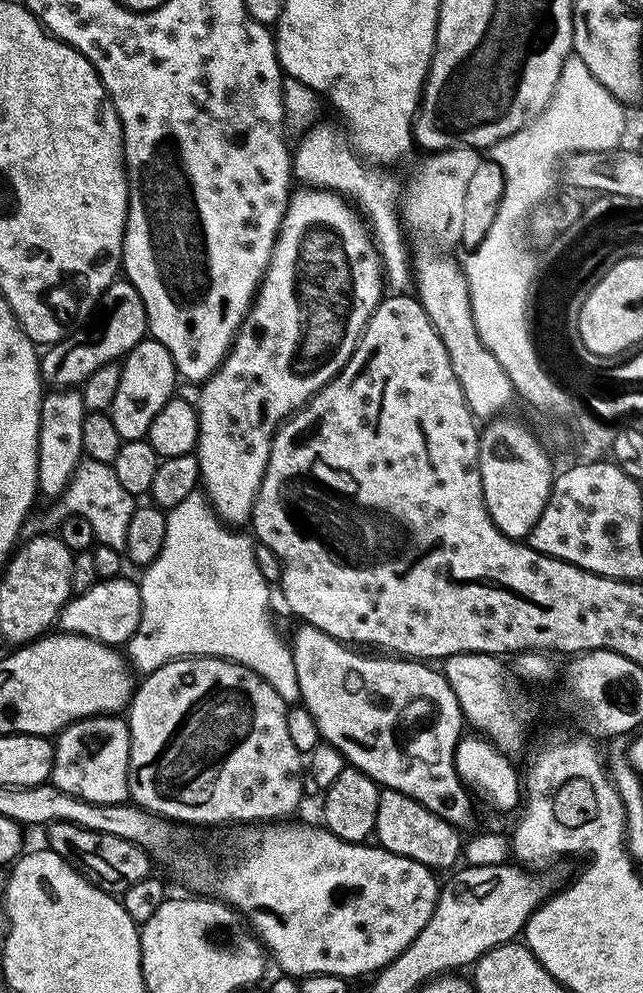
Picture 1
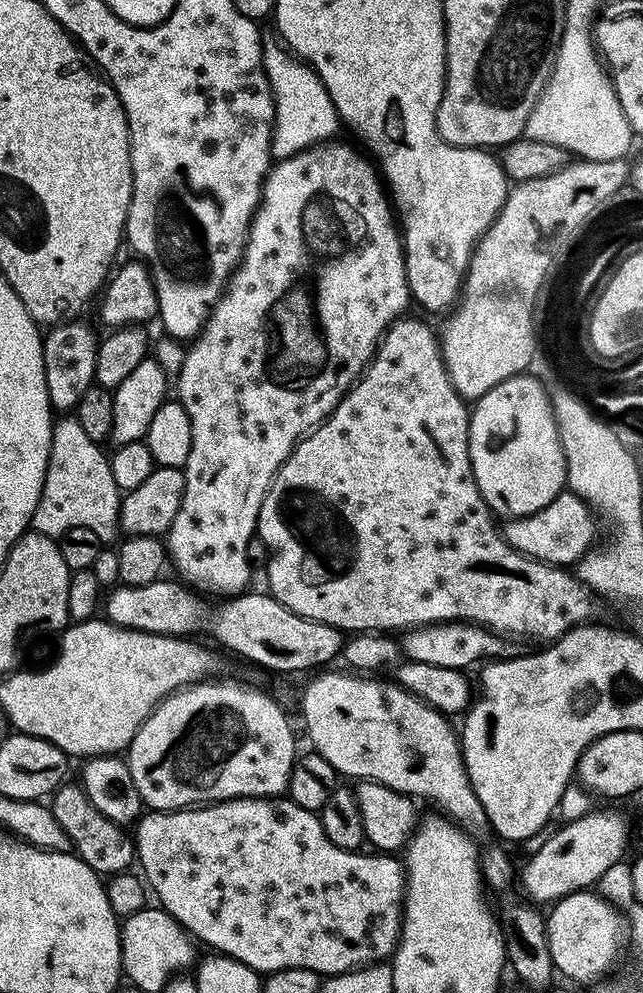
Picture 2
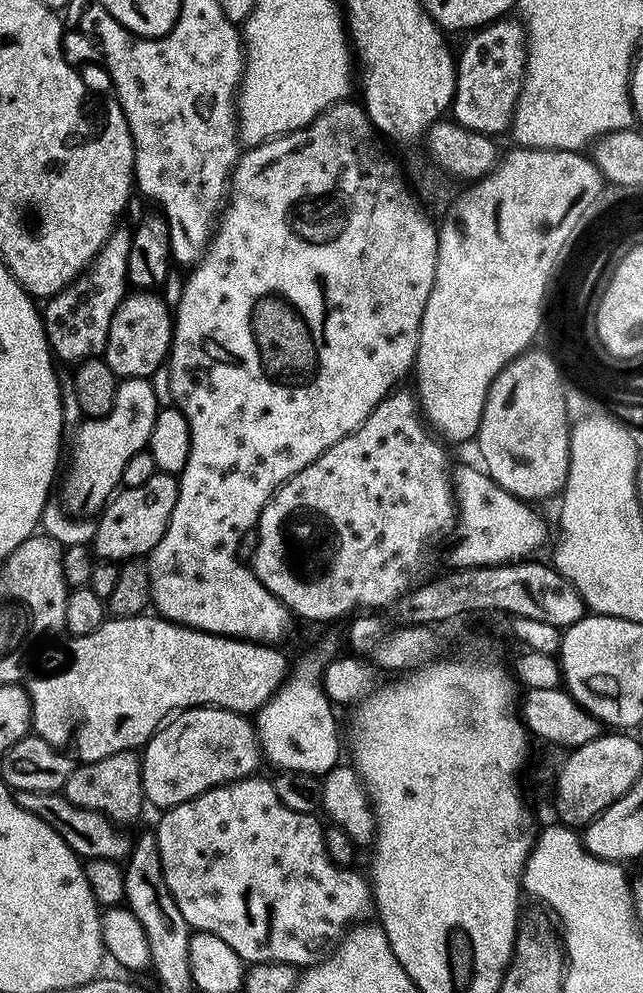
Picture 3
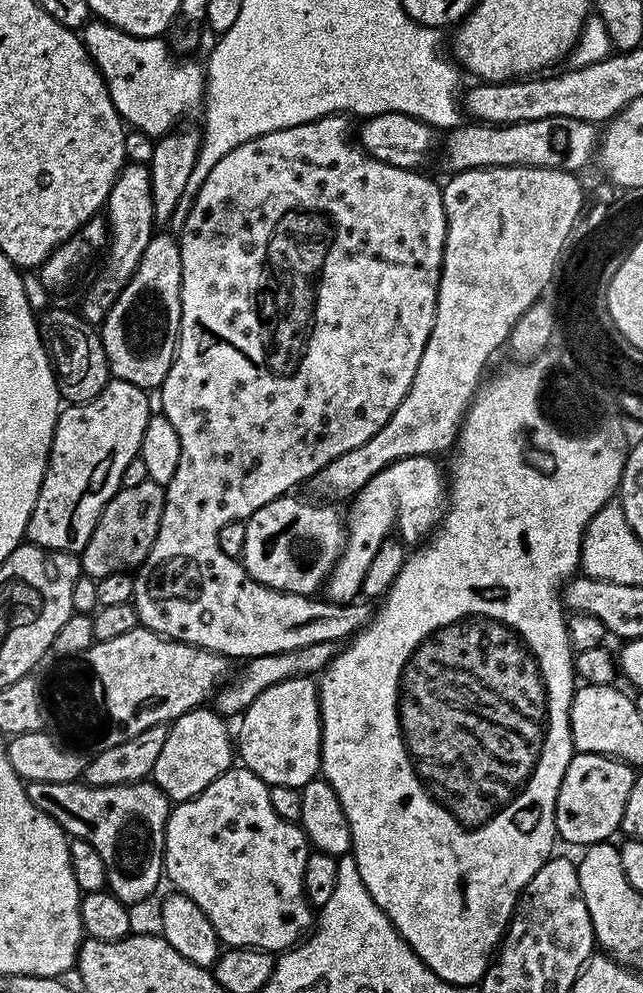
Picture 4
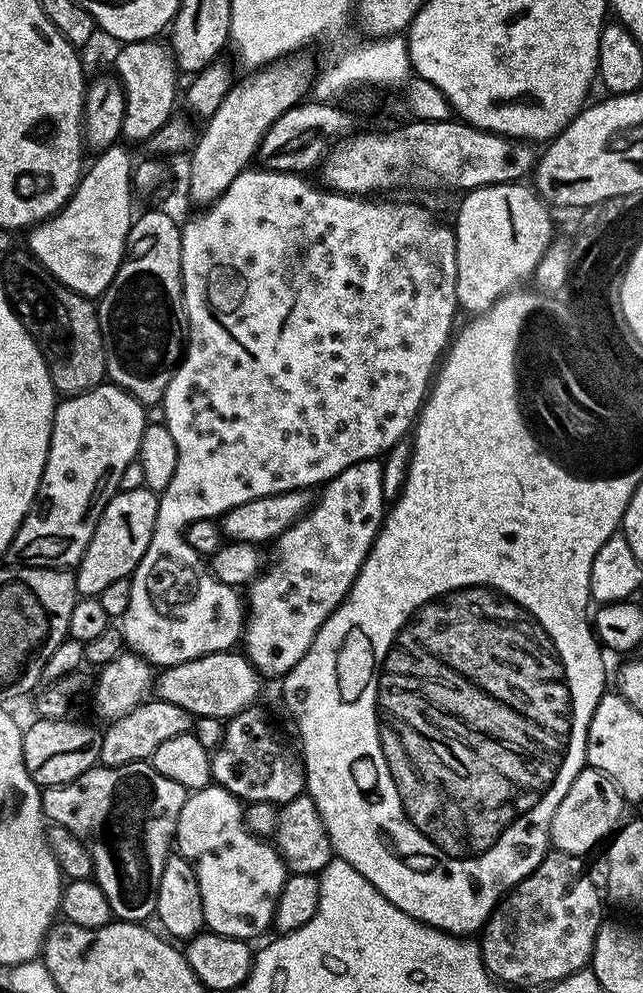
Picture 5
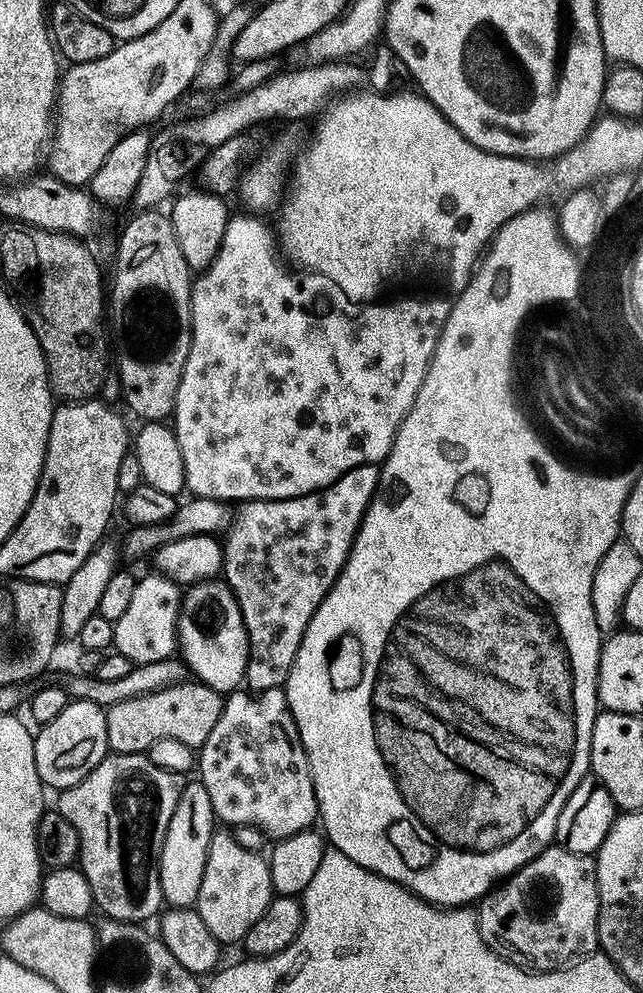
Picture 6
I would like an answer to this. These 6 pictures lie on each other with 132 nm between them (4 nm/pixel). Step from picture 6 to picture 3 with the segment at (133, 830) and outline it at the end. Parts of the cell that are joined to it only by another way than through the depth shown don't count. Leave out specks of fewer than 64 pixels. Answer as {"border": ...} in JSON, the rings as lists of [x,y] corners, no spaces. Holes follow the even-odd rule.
{"border":[[[16,792],[15,800],[22,810],[34,814],[42,822],[46,822],[68,843],[77,857],[110,858],[123,861],[130,851],[130,836],[121,830],[108,817],[100,812],[86,810],[77,804],[71,804],[60,792]]]}

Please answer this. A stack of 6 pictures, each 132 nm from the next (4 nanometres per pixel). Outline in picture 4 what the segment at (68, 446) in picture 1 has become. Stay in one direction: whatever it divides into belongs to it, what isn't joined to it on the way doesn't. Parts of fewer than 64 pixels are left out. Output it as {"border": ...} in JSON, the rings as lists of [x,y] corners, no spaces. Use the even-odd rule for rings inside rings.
{"border":[[[125,163],[108,195],[106,221],[109,237],[106,251],[103,253],[104,265],[101,266],[100,273],[93,278],[78,310],[79,315],[93,326],[99,325],[108,315],[108,311],[120,296],[120,291],[128,285],[130,278],[138,270],[142,253],[146,251],[150,238],[158,228],[154,218],[154,194],[147,163]]]}

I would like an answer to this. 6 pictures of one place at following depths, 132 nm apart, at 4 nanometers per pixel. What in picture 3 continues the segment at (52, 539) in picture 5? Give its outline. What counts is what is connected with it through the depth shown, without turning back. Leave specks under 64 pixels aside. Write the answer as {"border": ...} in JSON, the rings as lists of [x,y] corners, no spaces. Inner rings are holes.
{"border":[[[124,378],[116,385],[114,406],[105,416],[88,418],[76,429],[72,440],[72,453],[67,453],[68,473],[60,488],[59,503],[68,514],[99,513],[121,483],[122,470],[134,454],[148,447],[150,430],[154,430],[154,418],[158,411],[153,381],[145,378],[134,380]]]}

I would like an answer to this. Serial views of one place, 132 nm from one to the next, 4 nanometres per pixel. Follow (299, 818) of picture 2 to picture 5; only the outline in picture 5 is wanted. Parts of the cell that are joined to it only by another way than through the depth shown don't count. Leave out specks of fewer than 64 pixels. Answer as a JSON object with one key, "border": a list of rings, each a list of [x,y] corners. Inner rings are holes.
{"border":[[[213,782],[206,788],[195,789],[182,806],[174,840],[179,847],[180,844],[184,847],[183,855],[192,861],[192,866],[196,870],[198,886],[202,894],[205,925],[211,931],[223,936],[235,936],[238,940],[252,942],[255,941],[255,936],[260,936],[264,931],[272,928],[278,894],[290,872],[285,867],[277,845],[263,836],[256,836],[248,828],[245,809],[242,801],[234,794],[230,794],[230,790],[226,790],[221,784]]]}

